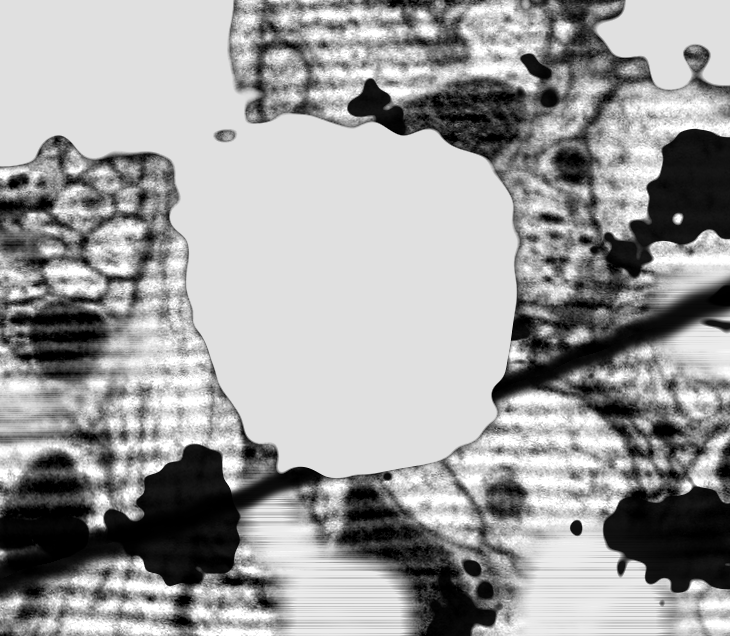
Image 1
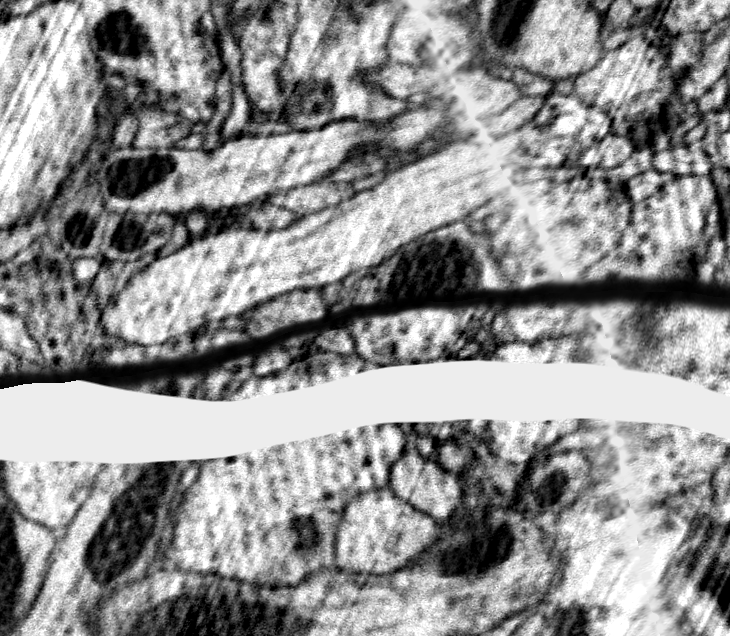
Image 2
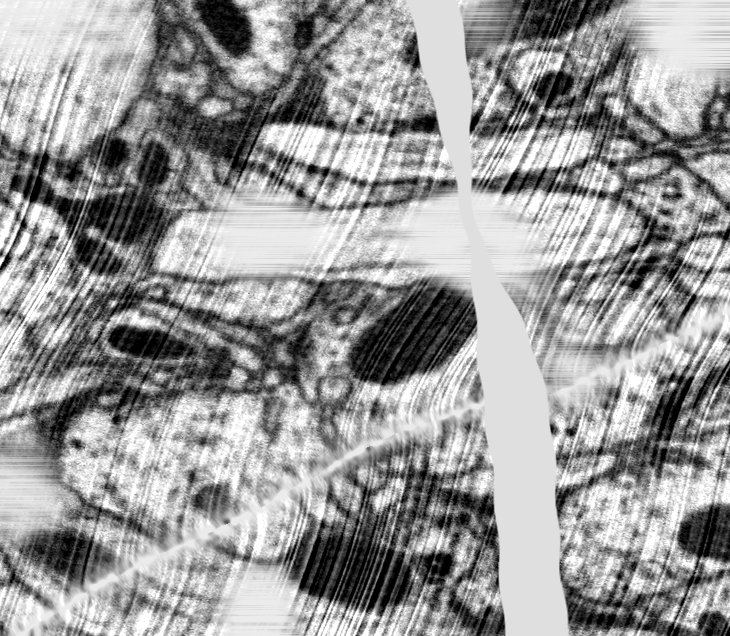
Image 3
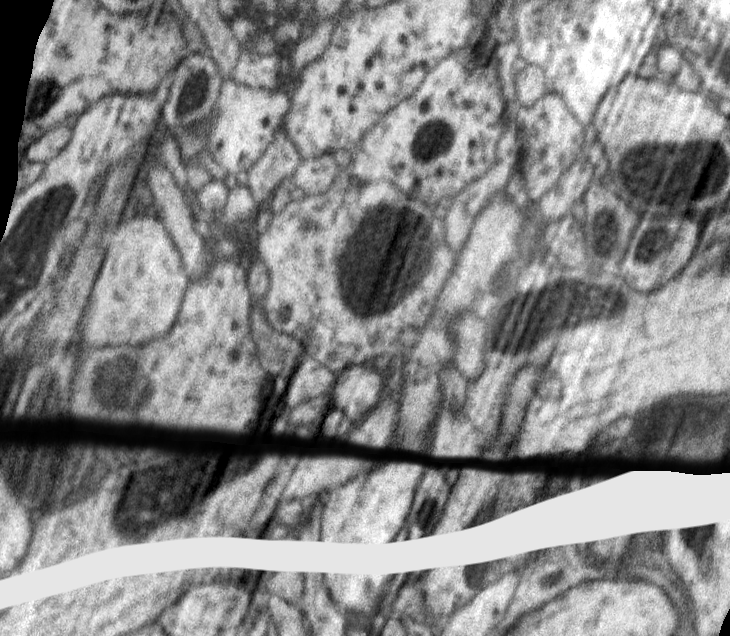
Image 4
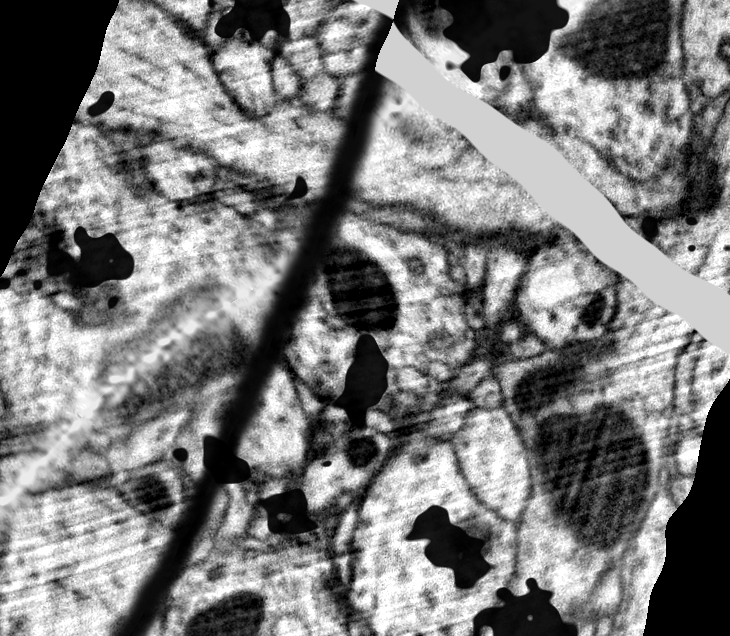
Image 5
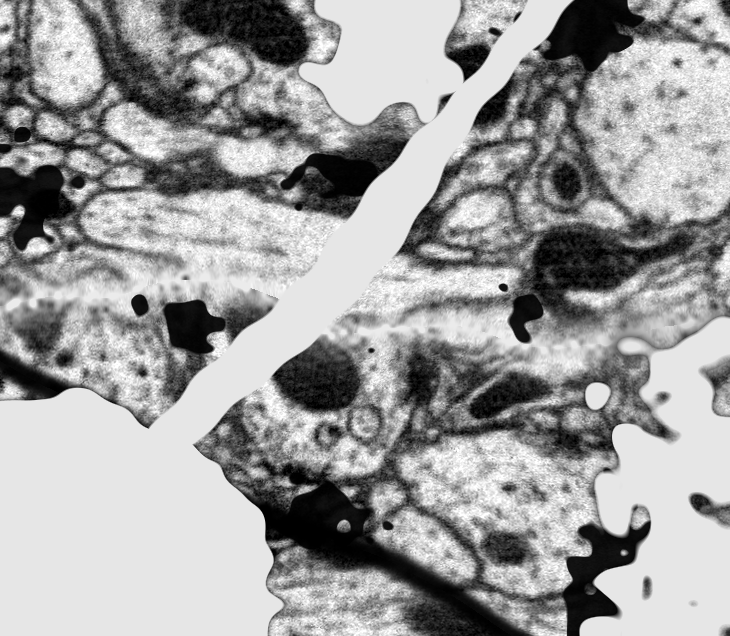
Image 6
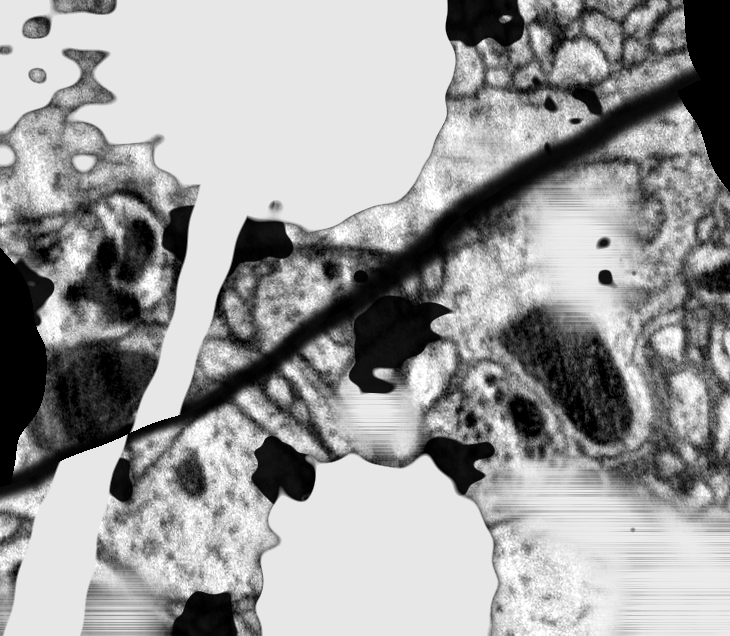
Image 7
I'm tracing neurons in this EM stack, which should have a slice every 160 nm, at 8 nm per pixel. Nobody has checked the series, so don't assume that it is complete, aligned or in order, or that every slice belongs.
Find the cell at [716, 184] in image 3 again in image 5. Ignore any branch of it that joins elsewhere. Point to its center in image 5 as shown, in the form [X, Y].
[300, 16]

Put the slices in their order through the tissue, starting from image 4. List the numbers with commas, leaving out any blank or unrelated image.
4, 2, 3, 6, 5, 1, 7

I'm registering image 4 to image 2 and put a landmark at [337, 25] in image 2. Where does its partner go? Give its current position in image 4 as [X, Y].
[650, 351]

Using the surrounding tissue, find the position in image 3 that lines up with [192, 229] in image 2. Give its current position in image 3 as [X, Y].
[214, 185]

